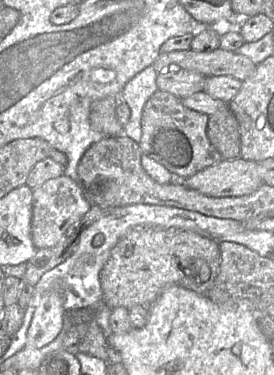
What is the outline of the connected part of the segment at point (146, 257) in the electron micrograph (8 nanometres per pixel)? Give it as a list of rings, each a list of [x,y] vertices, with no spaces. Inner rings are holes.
[[[140,225],[129,230],[112,249],[110,257],[100,272],[102,300],[90,307],[67,311],[72,326],[93,321],[101,308],[129,309],[135,305],[149,307],[168,286],[178,285],[198,294],[207,294],[218,273],[221,262],[219,245],[193,231],[170,227]],[[192,259],[204,260],[210,269],[209,279],[200,281],[186,268],[194,268]]]

